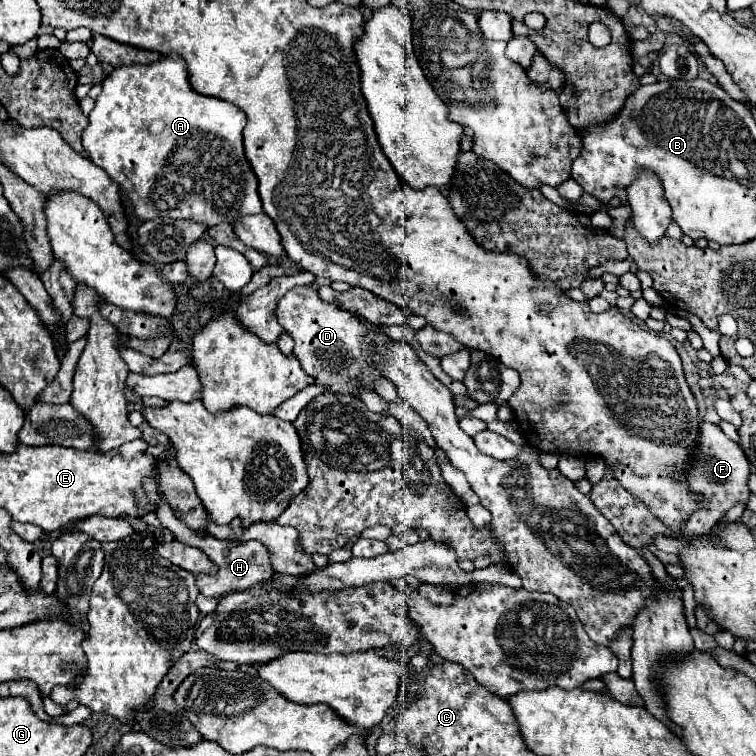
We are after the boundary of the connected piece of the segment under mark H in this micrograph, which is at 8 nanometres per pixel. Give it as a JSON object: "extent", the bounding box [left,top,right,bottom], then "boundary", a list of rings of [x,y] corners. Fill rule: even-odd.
{"extent":[144,478,272,598],"boundary":[[[146,478],[144,482],[144,488],[150,496],[150,500],[156,504],[156,516],[158,520],[162,522],[164,528],[168,528],[176,540],[182,540],[184,544],[190,544],[190,546],[196,546],[200,550],[206,552],[206,556],[218,566],[218,572],[216,574],[200,574],[196,576],[196,588],[202,596],[206,598],[222,598],[226,594],[232,594],[232,592],[244,592],[252,586],[256,586],[258,582],[264,582],[266,576],[270,576],[272,566],[270,566],[270,554],[266,552],[264,544],[258,544],[256,540],[248,540],[248,542],[242,542],[242,544],[234,544],[232,540],[216,540],[214,536],[198,536],[196,532],[192,532],[190,528],[186,528],[174,514],[172,514],[172,508],[168,506],[168,502],[158,494],[158,486],[152,478]]]}

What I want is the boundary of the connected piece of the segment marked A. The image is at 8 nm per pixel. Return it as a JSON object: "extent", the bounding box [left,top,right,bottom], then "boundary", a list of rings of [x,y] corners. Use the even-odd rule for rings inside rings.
{"extent":[82,54,262,226],"boundary":[[[168,54],[154,64],[120,66],[102,82],[102,92],[96,98],[90,122],[82,134],[82,146],[90,160],[104,168],[108,176],[120,184],[134,206],[140,220],[152,218],[192,218],[206,226],[234,222],[238,216],[262,212],[258,196],[258,180],[244,156],[242,130],[246,114],[234,104],[192,90],[186,74],[186,62]]]}

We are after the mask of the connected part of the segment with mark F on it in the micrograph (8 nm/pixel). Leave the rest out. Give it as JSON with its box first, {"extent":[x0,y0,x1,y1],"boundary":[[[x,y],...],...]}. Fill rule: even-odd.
{"extent":[686,422,750,534],"boundary":[[[702,422],[700,426],[700,448],[696,456],[690,462],[690,472],[686,474],[686,482],[690,488],[704,496],[702,508],[694,512],[694,516],[686,522],[686,534],[706,534],[714,528],[714,524],[738,502],[746,502],[750,496],[748,488],[748,476],[750,476],[750,464],[740,450],[718,426]]]}

